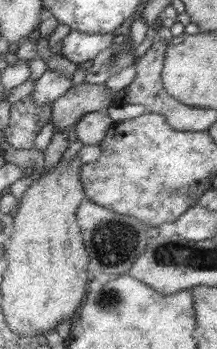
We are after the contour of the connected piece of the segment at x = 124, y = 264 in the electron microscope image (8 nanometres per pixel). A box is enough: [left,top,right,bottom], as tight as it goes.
[78,198,150,281]

